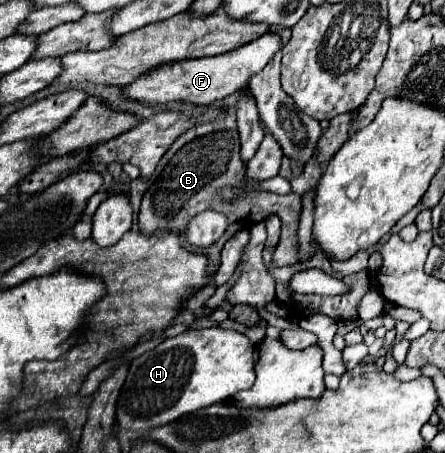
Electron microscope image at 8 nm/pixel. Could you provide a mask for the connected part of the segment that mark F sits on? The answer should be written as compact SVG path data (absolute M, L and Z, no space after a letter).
M270 31L260 35L258 39L228 51L224 55L214 57L202 57L202 59L186 59L178 63L166 63L160 67L154 67L154 71L144 73L138 77L132 85L126 85L126 97L144 101L150 105L156 103L170 103L170 101L188 101L194 105L212 105L214 101L220 101L236 91L242 91L248 87L250 77L264 69L264 65L282 49L282 39L278 33Z

